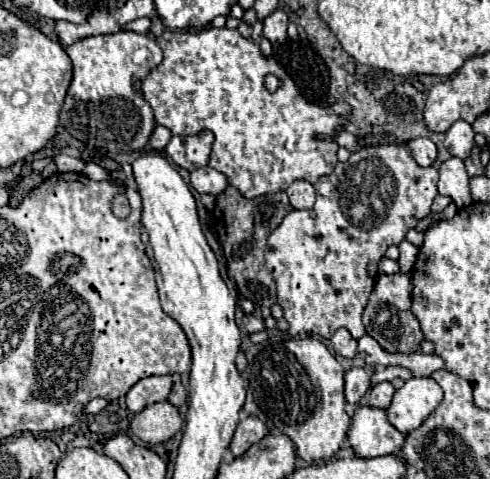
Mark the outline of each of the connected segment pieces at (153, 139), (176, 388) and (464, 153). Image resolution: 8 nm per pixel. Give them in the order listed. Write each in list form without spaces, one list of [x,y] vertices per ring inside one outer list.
[[[156,125],[156,127],[154,127],[154,131],[152,131],[152,135],[150,135],[150,147],[152,147],[152,149],[162,151],[162,149],[168,145],[170,137],[172,137],[172,133],[170,133],[170,129],[168,129],[168,127]]]
[[[174,379],[174,385],[172,385],[172,391],[170,391],[170,397],[168,397],[168,401],[174,405],[174,407],[180,407],[182,403],[186,403],[186,389],[182,387],[182,383],[180,383],[180,379]]]
[[[456,121],[448,131],[444,139],[444,147],[450,151],[450,155],[466,159],[474,147],[474,131],[472,125],[466,121]]]

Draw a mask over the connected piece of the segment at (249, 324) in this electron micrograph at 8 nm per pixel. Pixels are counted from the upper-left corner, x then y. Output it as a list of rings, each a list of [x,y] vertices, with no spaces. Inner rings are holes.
[[[244,315],[244,317],[242,317],[242,327],[244,327],[248,333],[264,331],[264,321],[262,321],[262,319],[256,319],[254,315]]]

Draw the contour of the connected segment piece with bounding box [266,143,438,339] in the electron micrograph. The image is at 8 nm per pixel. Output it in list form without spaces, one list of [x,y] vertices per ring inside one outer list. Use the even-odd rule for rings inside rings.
[[[406,143],[362,147],[352,153],[348,161],[338,163],[332,175],[318,179],[314,207],[308,211],[290,211],[270,233],[266,247],[266,267],[276,281],[278,305],[284,311],[284,319],[290,325],[288,333],[292,337],[310,333],[330,339],[340,327],[346,327],[354,339],[360,339],[366,333],[362,311],[376,283],[376,263],[390,245],[398,245],[404,235],[430,213],[430,205],[436,197],[436,183],[438,171],[434,167],[420,167]],[[378,193],[394,199],[378,199]]]

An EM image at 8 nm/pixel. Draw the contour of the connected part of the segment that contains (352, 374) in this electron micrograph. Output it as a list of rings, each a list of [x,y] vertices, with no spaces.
[[[352,367],[350,371],[346,371],[344,375],[344,395],[346,395],[346,401],[350,405],[356,405],[362,395],[368,391],[370,387],[370,377],[364,369],[360,367]]]

